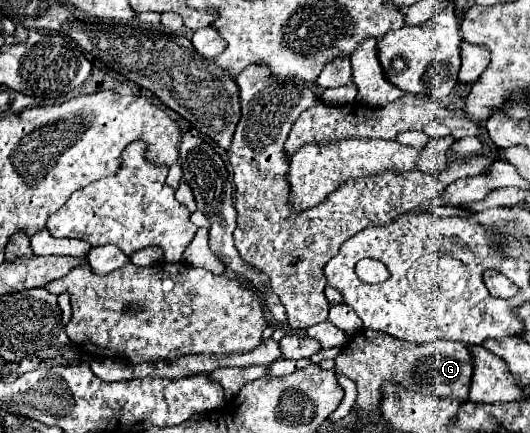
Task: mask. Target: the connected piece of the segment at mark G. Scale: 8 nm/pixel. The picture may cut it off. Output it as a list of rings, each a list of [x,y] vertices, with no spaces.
[[[361,329],[353,335],[351,345],[341,349],[341,355],[335,357],[335,371],[349,377],[357,385],[357,409],[375,413],[379,411],[379,399],[383,399],[385,381],[393,381],[403,385],[409,391],[417,391],[423,395],[449,397],[459,403],[469,401],[469,385],[471,385],[471,355],[467,345],[459,341],[435,341],[435,343],[409,343],[385,335],[381,331]]]

